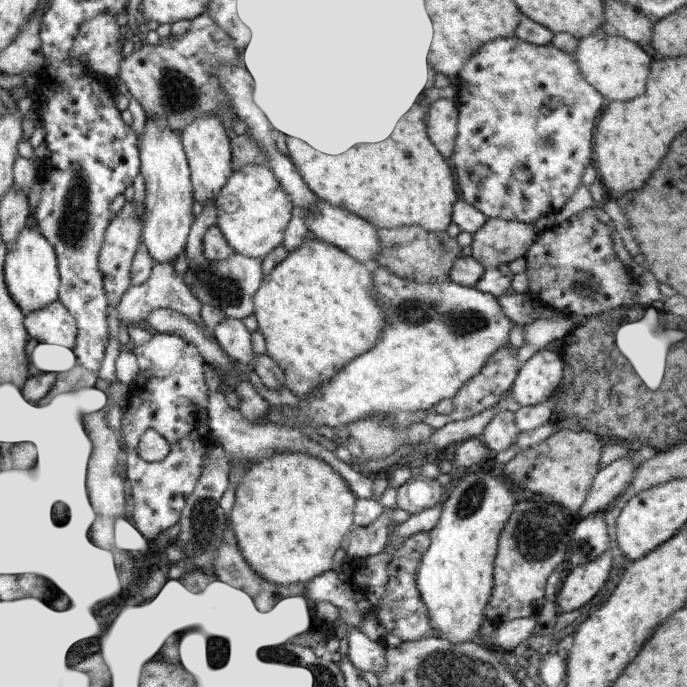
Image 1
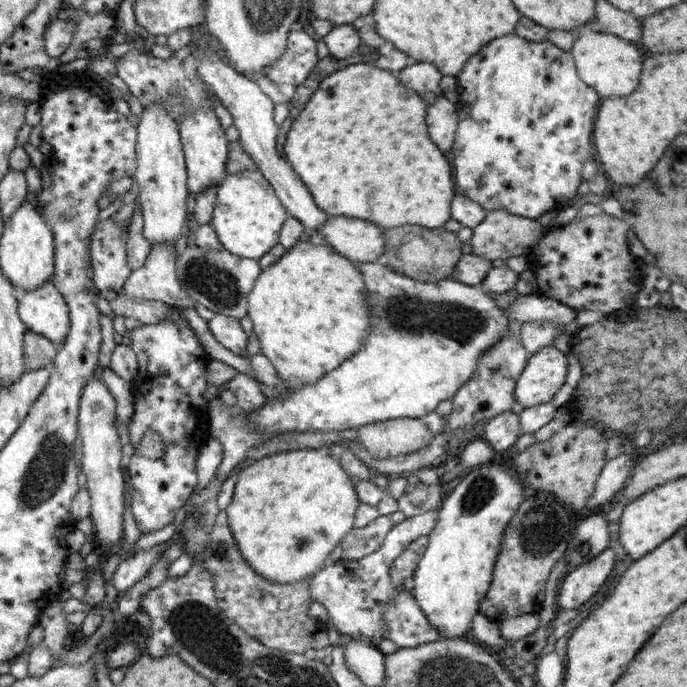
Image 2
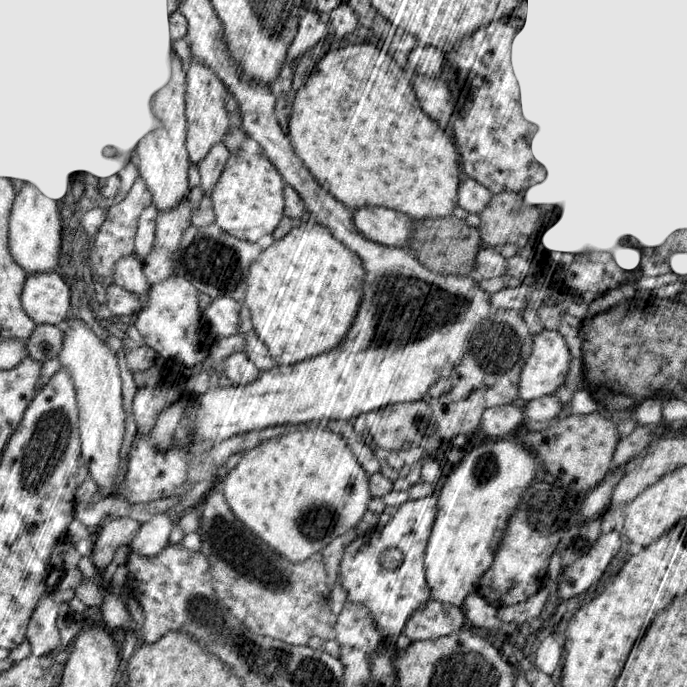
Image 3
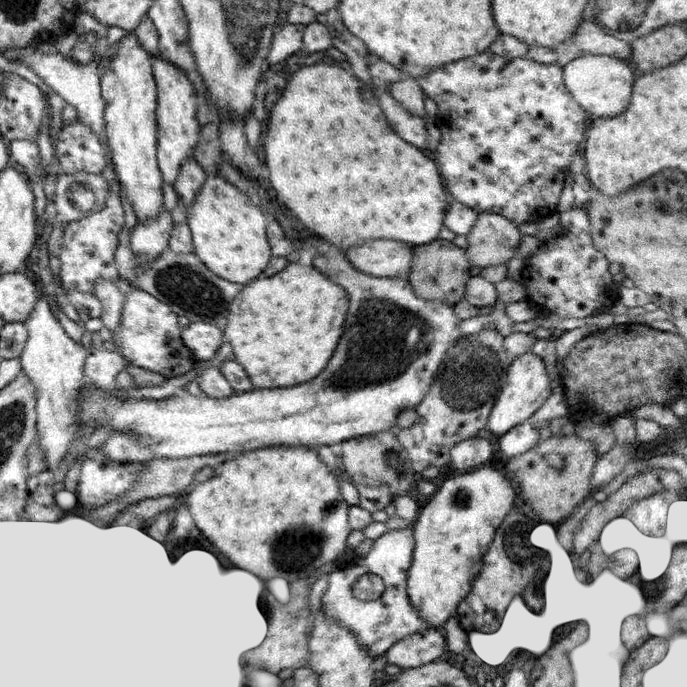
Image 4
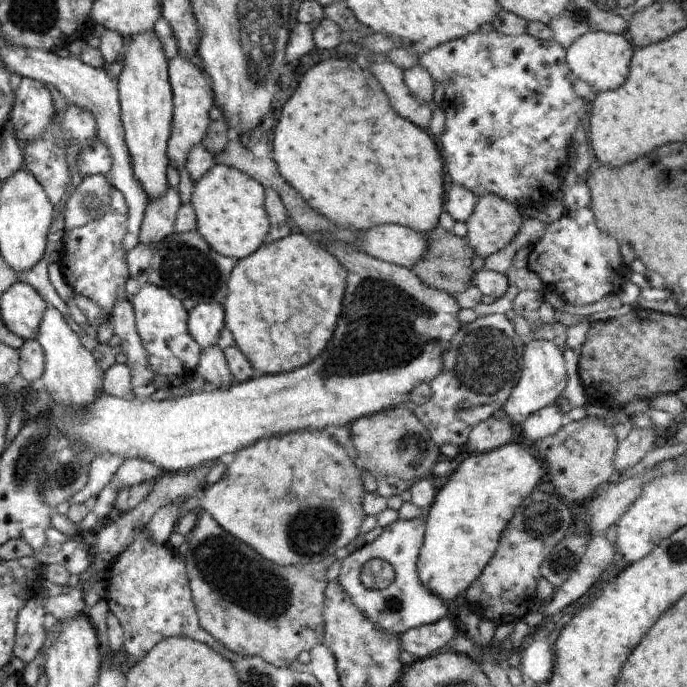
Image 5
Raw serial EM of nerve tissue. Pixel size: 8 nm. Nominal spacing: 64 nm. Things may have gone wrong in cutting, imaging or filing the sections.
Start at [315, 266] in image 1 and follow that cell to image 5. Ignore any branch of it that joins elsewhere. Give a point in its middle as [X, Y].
[283, 303]

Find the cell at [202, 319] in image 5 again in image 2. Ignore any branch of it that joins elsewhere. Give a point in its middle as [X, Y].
[226, 330]

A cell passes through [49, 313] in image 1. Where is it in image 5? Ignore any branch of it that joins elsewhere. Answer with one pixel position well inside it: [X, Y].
[22, 308]

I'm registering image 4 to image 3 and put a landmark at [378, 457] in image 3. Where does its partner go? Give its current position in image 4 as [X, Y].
[355, 488]

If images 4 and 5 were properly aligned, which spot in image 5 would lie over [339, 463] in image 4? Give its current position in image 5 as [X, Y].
[353, 447]

